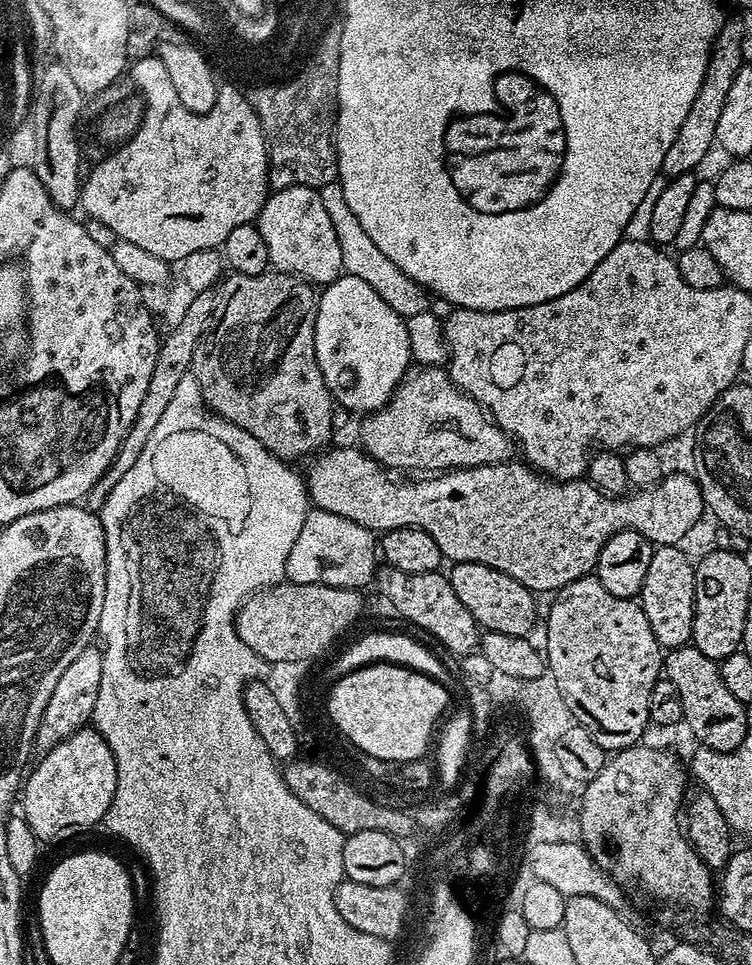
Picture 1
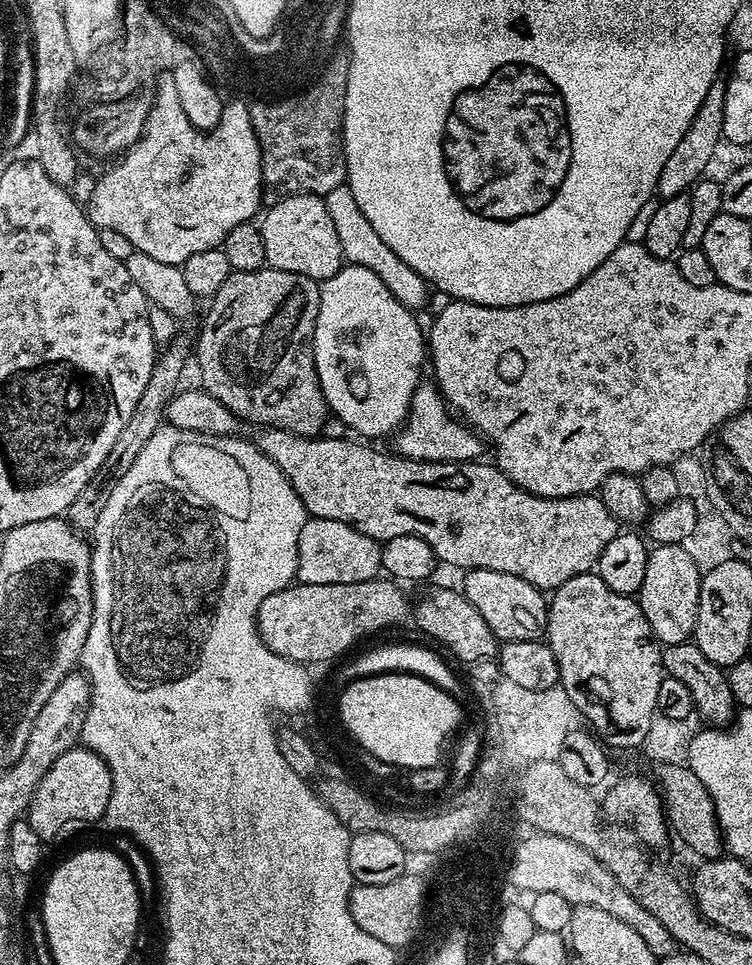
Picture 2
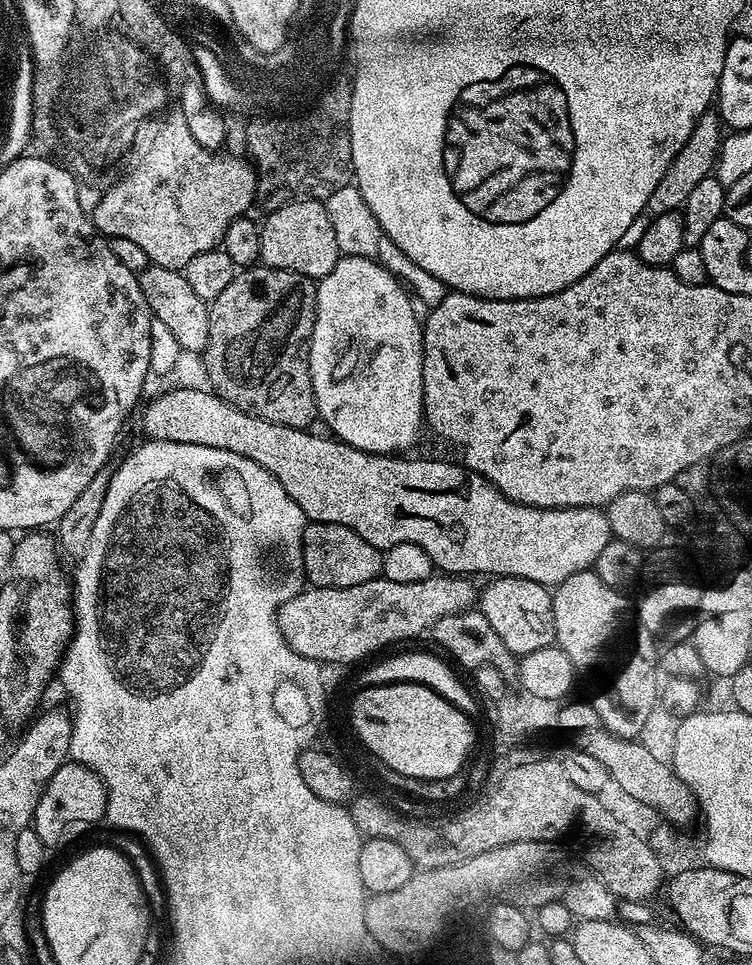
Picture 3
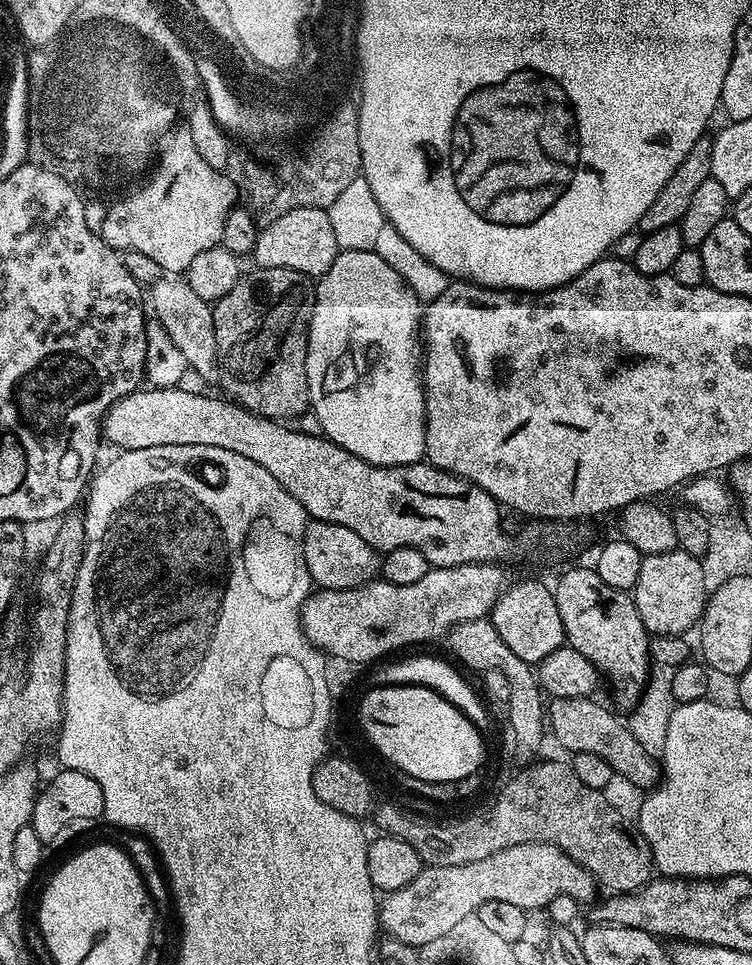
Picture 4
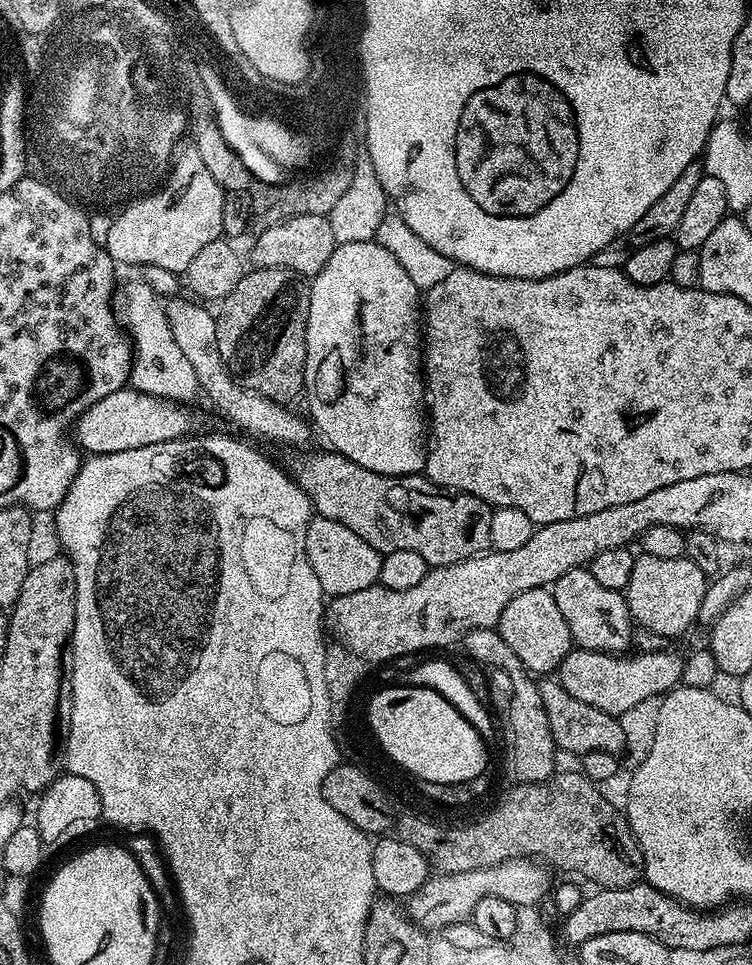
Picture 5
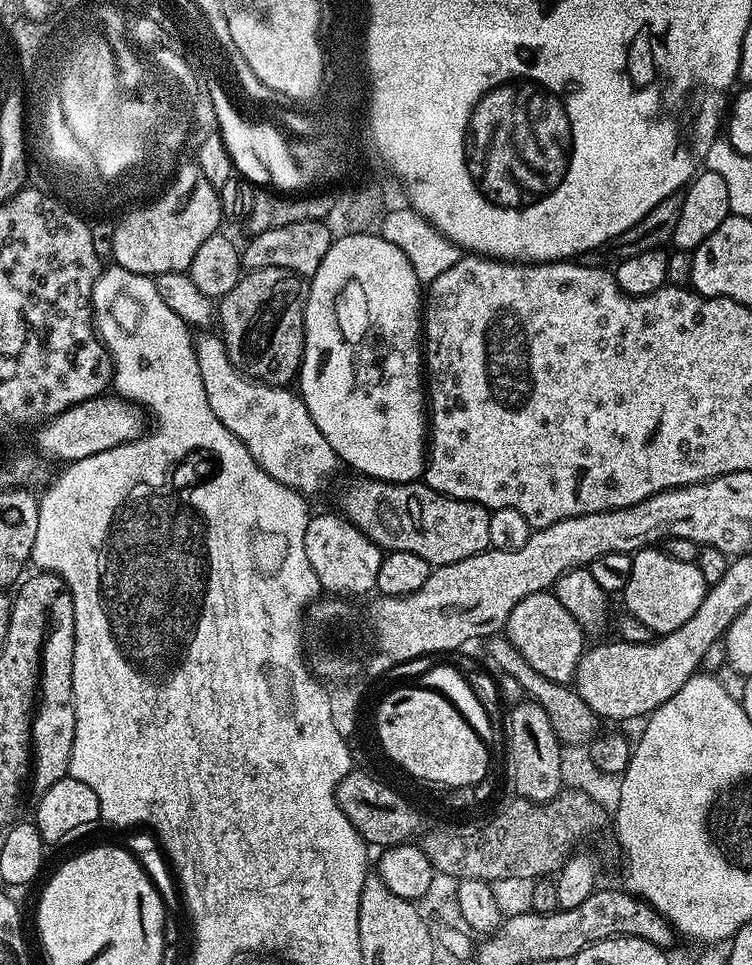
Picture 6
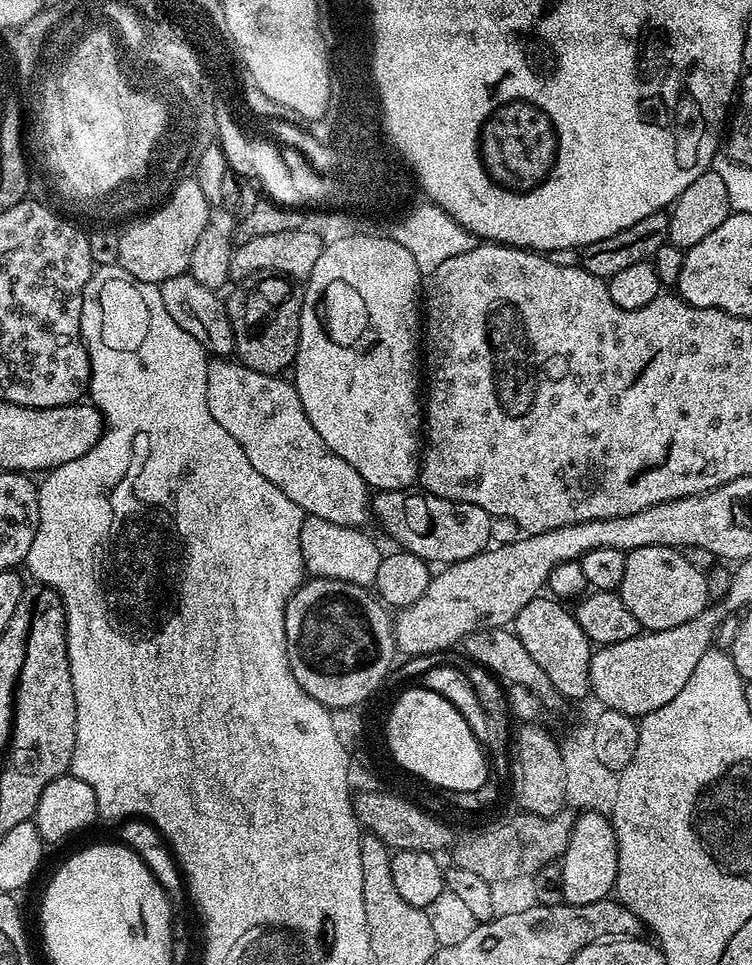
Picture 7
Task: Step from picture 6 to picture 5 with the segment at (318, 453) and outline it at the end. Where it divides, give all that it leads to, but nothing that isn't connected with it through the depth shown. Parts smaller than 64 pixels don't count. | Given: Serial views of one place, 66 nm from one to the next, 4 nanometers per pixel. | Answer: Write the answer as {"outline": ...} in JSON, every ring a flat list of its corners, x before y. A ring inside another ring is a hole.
{"outline":[[172,298,167,301,166,311,170,330,174,334,174,342,178,350,182,350,186,362,194,366,194,381,200,384,202,391,208,395,208,400,233,424,241,428,249,437,261,436,264,440,273,440,276,444,289,444,292,448,300,448,308,440,310,424,303,415,295,416,291,407,285,406,281,401,271,400,236,381,236,377,229,372,222,362,222,354,218,354,218,334,216,333,216,317,207,312,203,303,195,299,178,300]]}

